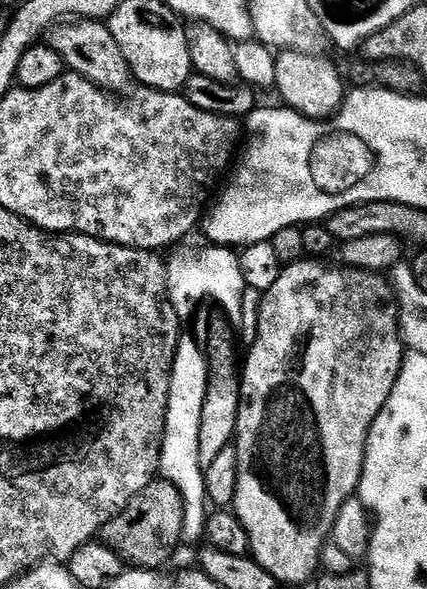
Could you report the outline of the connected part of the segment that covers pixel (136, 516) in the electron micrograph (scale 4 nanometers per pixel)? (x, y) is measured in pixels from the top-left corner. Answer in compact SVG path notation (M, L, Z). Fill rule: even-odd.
M151 480L150 485L144 487L144 491L140 491L140 495L136 495L132 498L132 500L105 525L100 534L100 541L110 548L112 552L117 553L127 566L158 571L161 570L161 565L166 565L173 559L174 552L183 544L181 539L181 527L184 523L184 515L185 503L182 500L181 491L168 480Z

